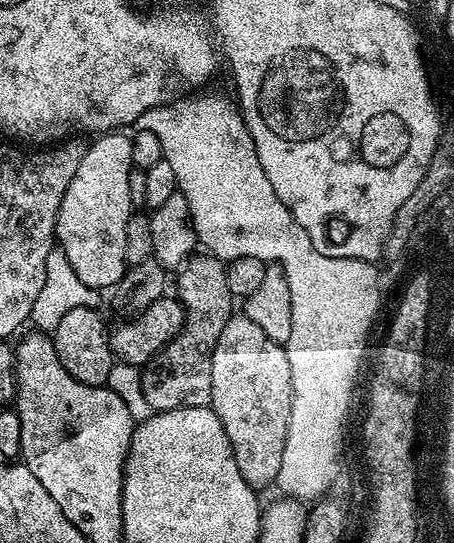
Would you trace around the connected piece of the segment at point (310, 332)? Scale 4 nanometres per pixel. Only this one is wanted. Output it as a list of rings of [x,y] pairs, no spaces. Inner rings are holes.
[[[194,93],[189,97],[173,100],[169,103],[162,104],[161,107],[153,107],[152,110],[146,111],[139,117],[137,126],[144,131],[156,133],[162,146],[162,157],[172,165],[172,173],[177,190],[181,191],[182,196],[188,201],[190,216],[194,222],[194,231],[198,234],[198,242],[209,254],[215,255],[216,258],[223,261],[229,261],[236,257],[256,257],[264,261],[267,265],[277,265],[282,269],[282,275],[288,281],[288,293],[292,301],[292,337],[284,344],[288,353],[288,363],[292,369],[292,413],[288,417],[288,437],[284,437],[284,461],[280,465],[280,473],[276,484],[277,490],[283,496],[299,501],[307,498],[307,488],[302,488],[302,479],[314,479],[314,487],[323,488],[334,475],[336,467],[336,458],[338,451],[339,432],[341,430],[342,413],[346,407],[346,396],[349,395],[349,387],[354,370],[358,363],[358,354],[361,351],[362,337],[366,334],[366,326],[370,321],[370,316],[374,314],[375,307],[375,282],[374,272],[377,266],[373,262],[364,259],[337,259],[336,257],[324,257],[324,253],[316,253],[308,233],[300,229],[300,225],[292,217],[292,213],[276,197],[272,189],[272,184],[268,182],[268,176],[264,173],[264,165],[260,165],[260,157],[256,157],[256,145],[248,133],[248,129],[242,120],[242,114],[233,102],[230,103],[222,95],[202,95],[206,93]]]

